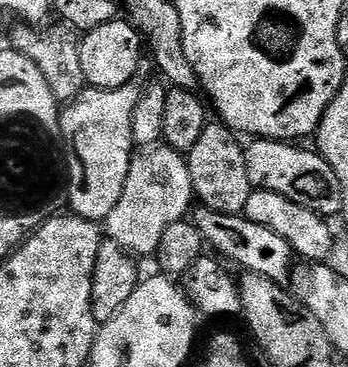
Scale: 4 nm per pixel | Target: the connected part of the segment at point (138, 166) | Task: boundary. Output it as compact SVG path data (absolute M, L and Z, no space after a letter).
M156 145L144 150L131 160L129 177L125 181L121 201L117 201L117 209L113 209L113 213L109 213L109 217L105 221L106 238L117 241L117 245L121 245L136 257L154 256L161 245L161 237L164 235L165 229L169 229L169 225L180 222L186 216L183 214L187 210L187 214L192 210L194 199L193 177L189 173L189 165L184 156L166 145Z

